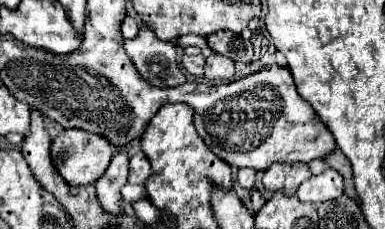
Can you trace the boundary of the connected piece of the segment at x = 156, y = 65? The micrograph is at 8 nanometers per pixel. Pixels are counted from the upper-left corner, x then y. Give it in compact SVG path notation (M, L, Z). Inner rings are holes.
M146 26L140 28L140 34L134 40L126 40L124 48L136 70L152 86L168 88L186 82L186 76L176 64L176 46L172 42L158 40Z

